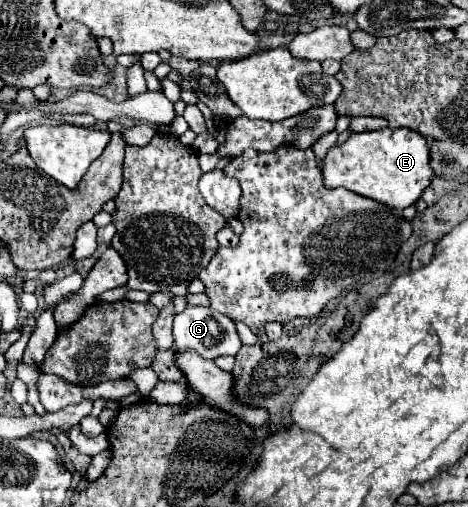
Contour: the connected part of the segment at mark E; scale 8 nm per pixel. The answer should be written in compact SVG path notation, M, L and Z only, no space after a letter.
M390 127L354 133L348 137L346 143L334 145L324 159L322 171L326 187L346 187L358 195L380 201L392 209L406 209L414 205L434 177L428 141L416 131Z

